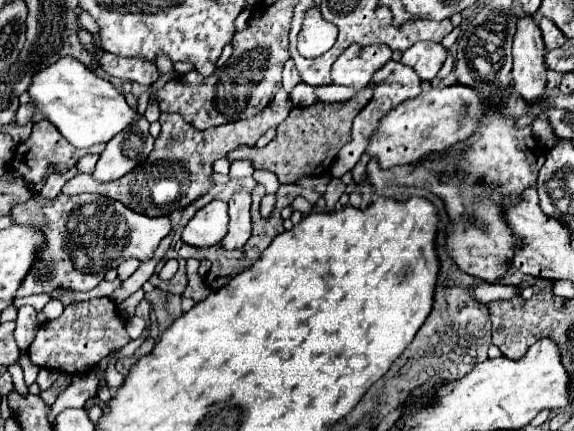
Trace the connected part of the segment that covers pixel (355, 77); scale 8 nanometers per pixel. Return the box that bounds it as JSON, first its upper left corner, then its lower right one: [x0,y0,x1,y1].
[332,46,392,90]

